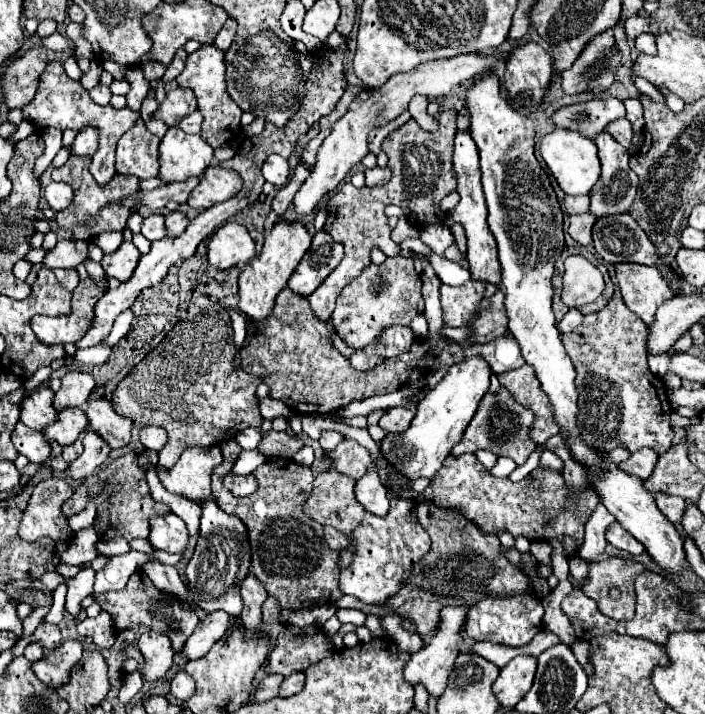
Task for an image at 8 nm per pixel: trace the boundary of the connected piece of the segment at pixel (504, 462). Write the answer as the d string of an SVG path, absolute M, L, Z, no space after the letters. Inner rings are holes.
M500 457L496 467L492 469L492 475L498 475L498 477L508 477L518 465L512 461L512 459L506 459L506 457Z

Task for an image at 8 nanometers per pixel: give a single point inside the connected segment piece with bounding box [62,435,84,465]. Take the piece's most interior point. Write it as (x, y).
(70, 453)

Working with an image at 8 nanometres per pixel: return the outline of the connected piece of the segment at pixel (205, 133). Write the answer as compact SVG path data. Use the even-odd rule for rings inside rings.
M204 43L198 51L188 55L186 67L184 67L182 75L178 75L176 81L178 81L178 85L182 89L192 89L196 93L198 111L202 111L202 115L204 115L204 123L202 123L200 135L214 149L220 147L222 143L230 141L240 131L242 109L234 103L234 99L230 99L230 95L226 91L226 63L224 63L224 53L218 51L218 47Z

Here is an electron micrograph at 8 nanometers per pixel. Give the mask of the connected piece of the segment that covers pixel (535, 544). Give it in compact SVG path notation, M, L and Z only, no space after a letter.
M533 541L530 546L530 552L538 559L540 565L551 564L552 547L546 541Z

